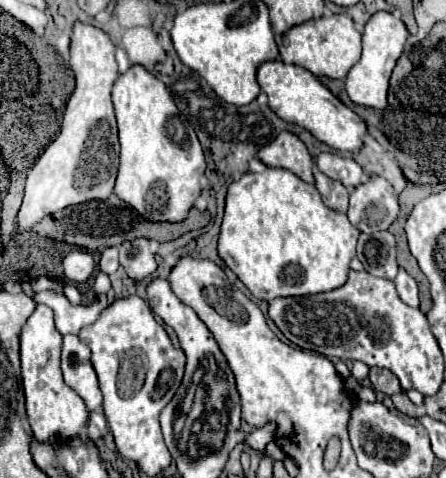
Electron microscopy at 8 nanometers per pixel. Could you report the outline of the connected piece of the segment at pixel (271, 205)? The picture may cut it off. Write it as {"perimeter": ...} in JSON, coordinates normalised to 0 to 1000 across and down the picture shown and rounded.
{"perimeter":[[[594,351],[590,360],[549,360],[536,381],[522,381],[509,393],[487,527],[509,561],[531,573],[572,623],[608,632],[630,619],[738,611],[774,594],[783,548],[796,536],[800,498],[805,481],[783,469],[774,448],[729,431],[702,385],[679,381],[648,356]]]}

